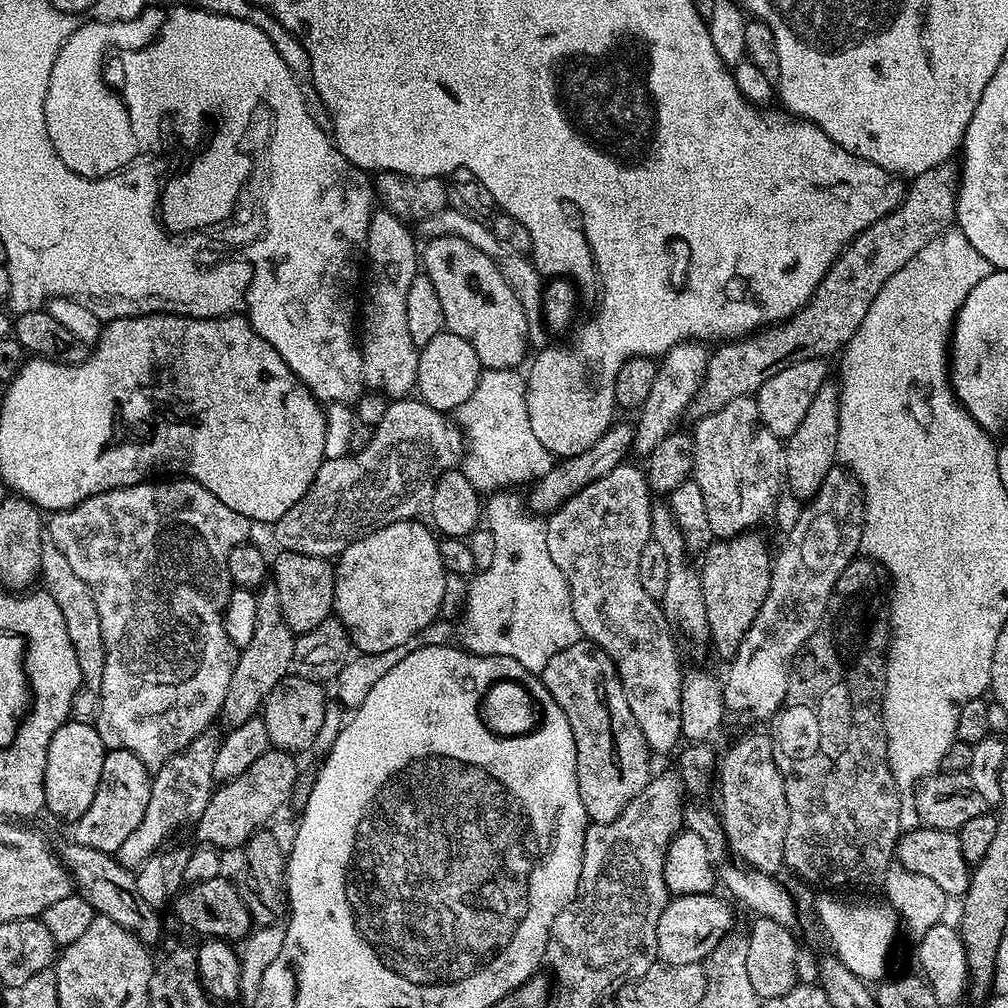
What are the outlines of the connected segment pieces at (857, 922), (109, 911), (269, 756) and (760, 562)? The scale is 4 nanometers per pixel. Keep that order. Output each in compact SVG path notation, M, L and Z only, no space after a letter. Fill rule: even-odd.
M821 891L816 900L816 914L832 943L831 951L856 977L865 982L880 982L889 975L888 951L896 940L898 917L892 905L880 900L843 900L843 895Z
M69 842L69 844L64 844L61 848L58 848L58 855L69 874L72 875L72 883L75 891L82 898L86 898L86 902L90 902L90 906L96 911L97 917L103 918L105 916L110 923L117 924L117 929L133 932L143 944L155 946L159 942L160 920L156 917L159 915L155 909L140 899L133 869L124 868L113 853L94 850L90 846L82 846L75 842Z
M269 747L262 758L252 765L246 766L238 778L223 781L213 791L210 802L206 802L206 810L202 810L202 818L194 825L194 832L201 845L211 846L217 850L224 848L243 849L257 830L263 829L264 824L280 807L291 801L298 779L296 773L297 757L290 752L283 752Z
M753 530L751 532L744 532L740 536L730 536L727 538L713 539L712 543L704 549L702 559L704 565L699 565L698 571L700 574L700 581L702 582L702 595L706 598L706 618L708 619L708 638L710 641L710 648L713 648L718 655L724 659L724 662L731 662L734 654L738 654L738 646L742 646L742 638L746 638L746 630L750 630L750 626L754 622L754 618L758 618L758 610L762 610L762 602L766 602L766 590L770 590L770 574L772 573L772 562L774 559L773 553L768 552L768 544L759 536L759 531Z

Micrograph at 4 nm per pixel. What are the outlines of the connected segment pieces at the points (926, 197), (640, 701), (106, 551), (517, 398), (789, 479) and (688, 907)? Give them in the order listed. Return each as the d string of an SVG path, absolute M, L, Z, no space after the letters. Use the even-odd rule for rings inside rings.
M945 162L911 177L900 205L890 214L878 218L878 222L874 222L852 239L851 244L830 266L830 270L814 290L808 305L802 310L798 310L789 320L781 320L778 324L765 326L741 339L721 343L717 347L720 349L716 353L713 351L708 357L708 365L700 378L700 388L687 408L687 415L689 417L692 415L692 418L709 416L722 410L722 406L726 406L726 402L734 402L734 398L755 397L762 382L774 378L774 374L778 374L778 370L782 370L786 366L794 366L794 362L806 362L810 358L823 360L832 358L832 355L835 357L841 349L847 346L852 335L858 330L858 326L862 326L862 318L866 318L866 310L870 310L870 302L874 302L874 298L878 296L878 290L884 283L895 272L902 270L902 266L906 266L906 262L914 259L918 250L922 250L922 246L926 246L934 238L945 235L953 227L958 191L958 168L957 165L954 165L955 163Z
M625 462L618 465L610 474L602 474L602 478L592 480L584 488L578 490L563 506L556 509L547 517L544 529L546 530L546 550L550 550L550 558L554 558L554 566L562 570L562 574L568 583L570 590L570 602L574 606L574 619L577 620L580 627L580 635L585 640L591 640L593 644L598 645L614 662L618 678L622 682L622 694L626 694L626 702L630 706L630 714L634 714L634 722L638 722L638 730L646 738L649 749L653 753L668 752L676 743L681 743L682 737L682 682L684 681L685 669L680 668L680 656L676 653L676 640L674 629L669 624L668 619L664 617L664 609L660 607L660 602L650 598L646 590L642 590L640 581L640 563L642 562L642 546L646 546L652 539L650 530L650 510L654 503L653 493L648 487L648 477L643 467L635 468L631 462Z
M164 478L161 484L145 482L115 488L102 494L94 494L82 502L78 502L72 508L61 512L53 512L46 520L46 536L62 554L70 561L70 567L86 586L90 586L90 594L94 594L94 606L98 606L98 622L102 622L102 642L106 662L102 666L102 686L100 687L100 709L95 727L102 738L105 749L125 748L135 754L149 770L155 770L165 764L174 754L178 754L184 748L188 748L204 732L209 731L208 723L219 717L220 707L226 698L226 686L230 686L230 674L234 674L238 649L230 642L230 638L224 629L224 608L233 590L233 582L230 578L230 570L227 569L227 560L230 552L239 544L249 539L248 528L250 521L238 510L230 510L226 502L218 502L206 486L202 486L196 480L187 478Z
M490 368L483 369L480 373L479 380L476 386L474 386L474 391L470 394L470 397L467 398L466 402L462 404L459 408L456 409L454 413L454 420L457 424L457 427L460 428L461 433L463 434L465 441L465 453L461 459L460 470L464 472L467 476L467 480L471 482L473 486L484 494L490 494L494 491L504 490L507 488L514 488L526 482L526 484L533 483L540 478L544 477L548 473L553 465L556 463L555 457L551 452L546 450L541 443L538 442L538 438L534 435L534 430L531 429L530 418L529 418L529 408L527 400L527 379L525 375L518 371L517 369L511 368Z
M829 382L814 394L814 402L810 402L810 410L806 410L806 418L798 425L798 430L790 434L782 444L782 476L786 488L800 499L807 502L822 486L822 478L837 463L836 435L838 434L838 406L840 390L835 383Z
M716 894L677 896L669 899L668 904L662 910L662 918L658 918L657 957L663 963L674 966L703 962L710 954L710 950L714 950L714 946L718 946L718 942L722 942L722 938L733 931L733 905L727 899L724 900L719 900Z

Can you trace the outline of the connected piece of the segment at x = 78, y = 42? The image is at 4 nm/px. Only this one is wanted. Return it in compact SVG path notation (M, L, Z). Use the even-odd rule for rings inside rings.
M149 6L130 19L81 23L60 46L47 82L43 114L46 115L46 130L55 153L79 176L88 179L110 176L124 166L133 153L129 112L124 100L118 98L104 80L104 58L109 46L137 45L143 48L152 43L165 17L165 9Z

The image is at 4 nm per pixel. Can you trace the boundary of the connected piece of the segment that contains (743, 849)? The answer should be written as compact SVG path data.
M752 732L742 737L721 760L719 757L718 772L719 768L718 812L727 845L747 867L769 874L779 873L784 868L784 843L790 814L786 806L786 786L776 765L776 745L771 735Z

